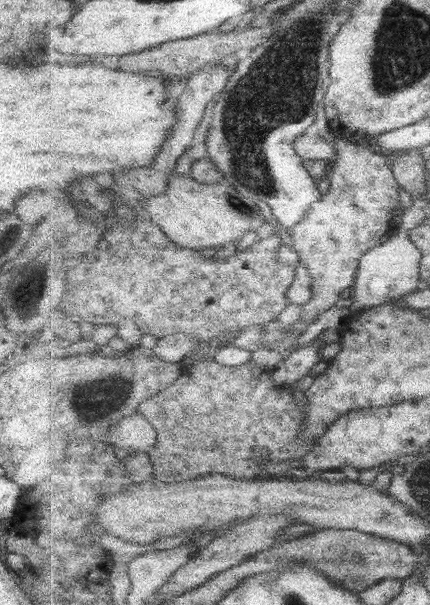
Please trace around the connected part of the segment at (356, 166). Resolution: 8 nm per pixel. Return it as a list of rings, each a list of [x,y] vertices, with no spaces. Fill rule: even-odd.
[[[345,137],[335,138],[338,157],[329,175],[331,188],[313,204],[315,210],[296,224],[290,234],[292,246],[313,277],[313,298],[302,304],[302,322],[311,323],[321,312],[335,306],[339,293],[353,289],[361,257],[372,248],[385,244],[399,230],[405,209],[401,207],[399,182],[392,169],[391,155],[371,152],[368,147],[350,143]]]

